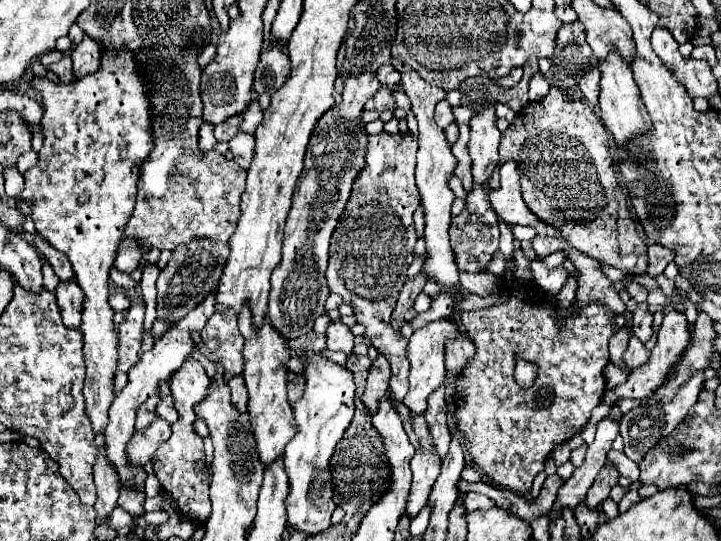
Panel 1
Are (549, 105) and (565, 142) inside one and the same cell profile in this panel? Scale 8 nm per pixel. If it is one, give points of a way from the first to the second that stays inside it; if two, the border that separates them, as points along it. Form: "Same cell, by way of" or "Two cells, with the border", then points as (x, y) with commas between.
Same cell, by way of (563, 142)

